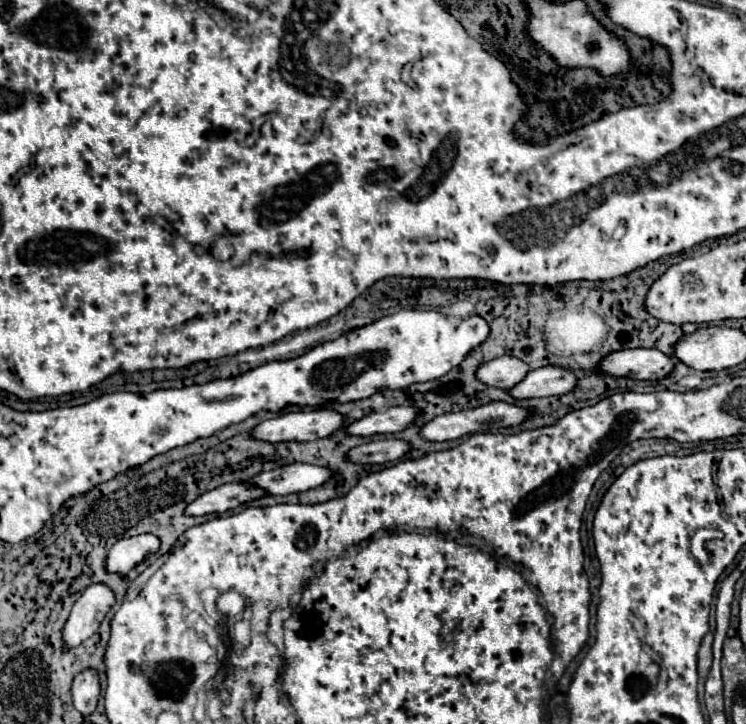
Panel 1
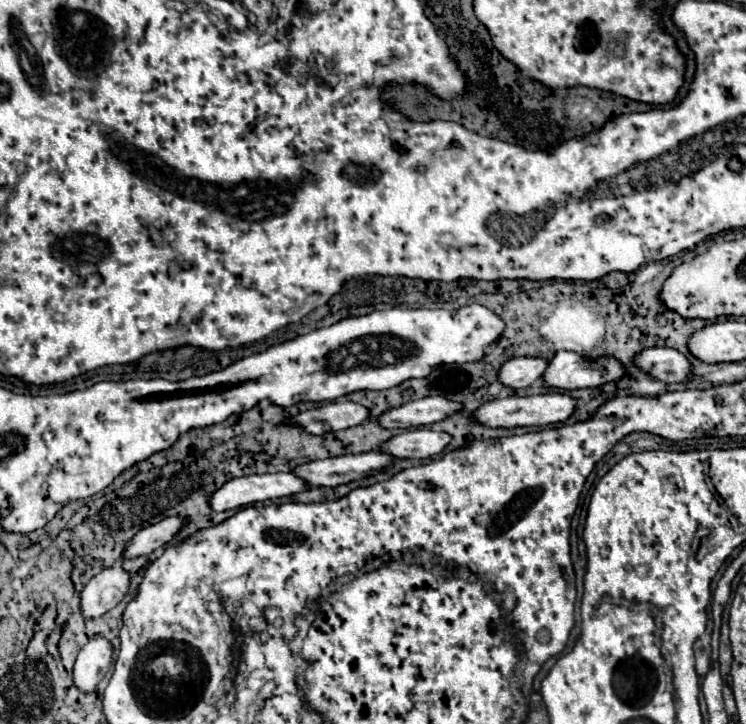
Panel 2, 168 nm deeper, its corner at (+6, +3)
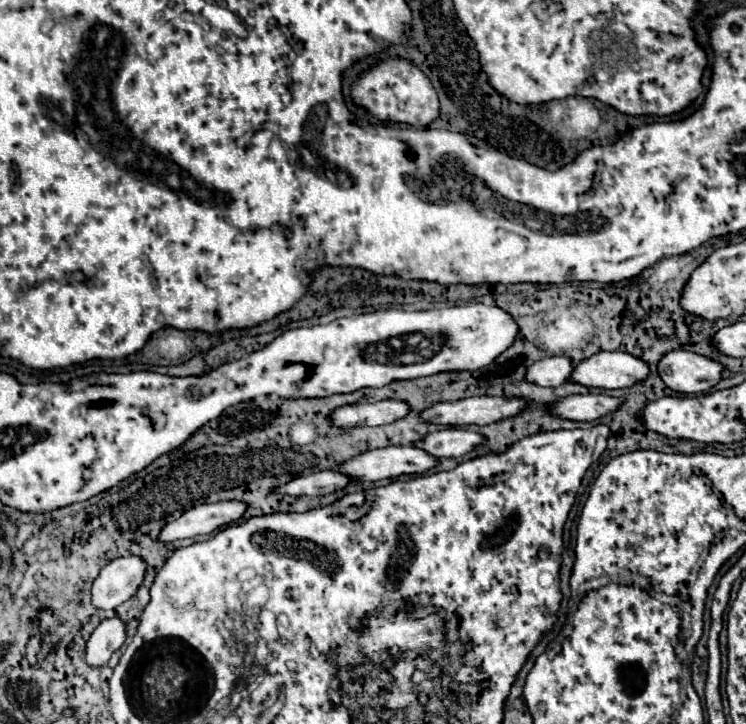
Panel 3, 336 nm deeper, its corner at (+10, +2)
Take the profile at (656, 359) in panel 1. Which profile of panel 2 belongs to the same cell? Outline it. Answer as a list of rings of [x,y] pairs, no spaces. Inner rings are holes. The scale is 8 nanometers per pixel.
[[[648,348],[632,358],[634,366],[648,372],[662,382],[684,382],[690,378],[692,368],[684,354],[672,348]]]

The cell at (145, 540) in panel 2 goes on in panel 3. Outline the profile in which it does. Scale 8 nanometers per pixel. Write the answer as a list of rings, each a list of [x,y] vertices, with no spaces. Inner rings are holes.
[[[218,501],[212,505],[200,505],[186,511],[180,519],[168,523],[160,531],[160,539],[176,541],[196,535],[208,535],[220,527],[238,521],[246,513],[248,505],[244,501]]]

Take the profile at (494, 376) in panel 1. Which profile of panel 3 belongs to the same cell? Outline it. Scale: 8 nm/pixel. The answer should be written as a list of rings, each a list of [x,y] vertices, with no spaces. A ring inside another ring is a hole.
[[[548,357],[544,361],[534,363],[532,367],[528,367],[528,375],[526,379],[530,383],[542,385],[542,387],[558,387],[566,381],[570,381],[574,371],[574,361],[568,357]]]

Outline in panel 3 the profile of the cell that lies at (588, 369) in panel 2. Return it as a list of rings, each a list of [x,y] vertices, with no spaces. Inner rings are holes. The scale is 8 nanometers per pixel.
[[[600,351],[590,359],[576,363],[572,381],[586,387],[622,389],[642,383],[650,375],[646,361],[624,351]]]

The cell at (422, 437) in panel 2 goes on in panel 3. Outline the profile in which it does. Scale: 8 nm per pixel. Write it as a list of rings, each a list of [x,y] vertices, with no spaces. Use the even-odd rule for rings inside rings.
[[[444,429],[432,435],[426,435],[416,447],[424,447],[434,457],[462,457],[470,453],[474,447],[486,443],[486,437],[468,429]]]

